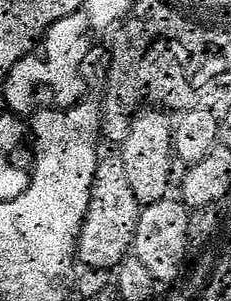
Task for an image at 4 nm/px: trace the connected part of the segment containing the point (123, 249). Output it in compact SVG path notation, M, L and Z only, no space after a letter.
M118 154L108 159L100 158L91 185L87 212L75 241L78 262L84 267L118 267L132 250L140 210L141 205L137 197L133 197L133 188L129 186L129 176L125 173L122 158Z

